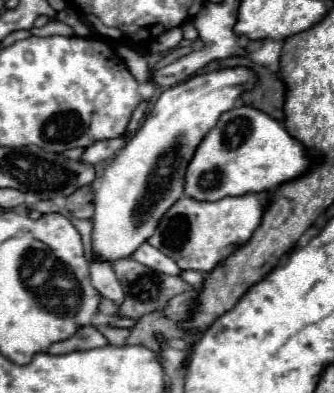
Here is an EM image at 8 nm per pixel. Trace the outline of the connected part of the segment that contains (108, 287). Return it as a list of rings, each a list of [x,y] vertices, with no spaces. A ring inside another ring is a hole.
[[[92,262],[90,264],[90,280],[92,280],[92,286],[98,290],[98,294],[102,298],[112,300],[116,306],[122,304],[124,292],[122,292],[122,286],[116,280],[112,266],[100,266],[100,262]]]

